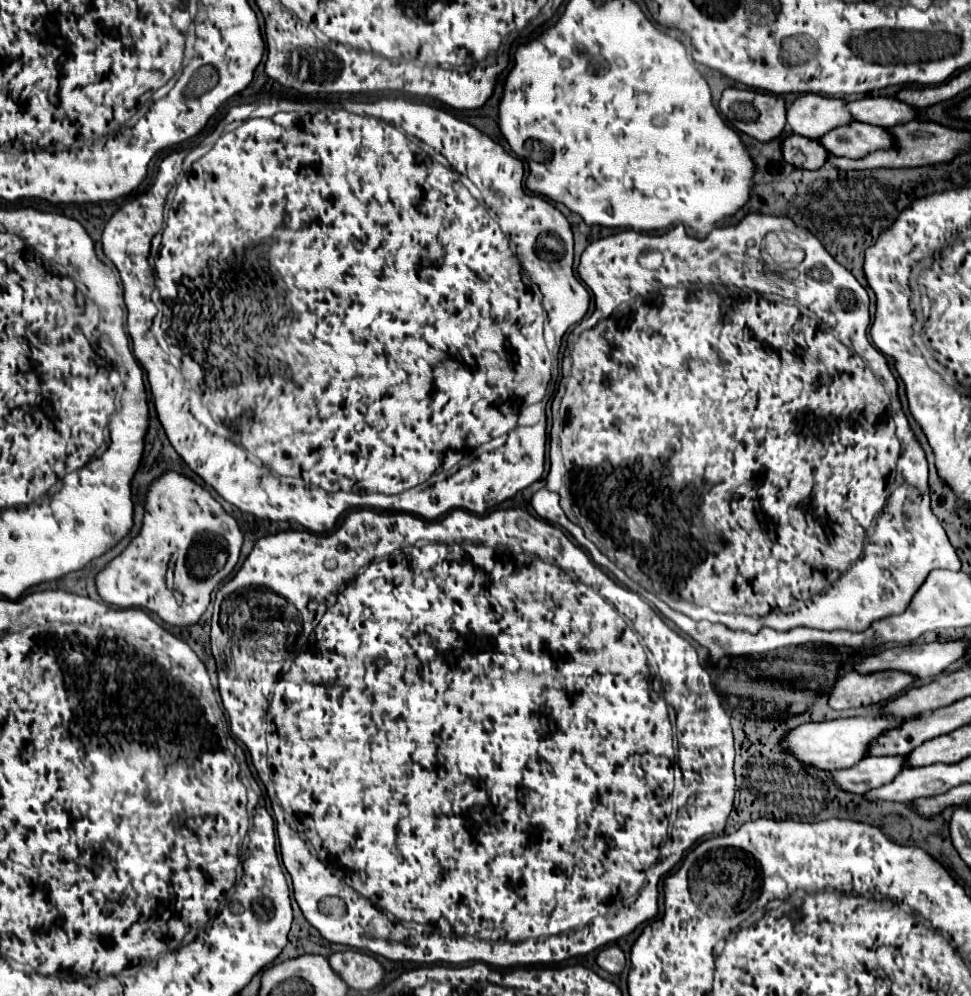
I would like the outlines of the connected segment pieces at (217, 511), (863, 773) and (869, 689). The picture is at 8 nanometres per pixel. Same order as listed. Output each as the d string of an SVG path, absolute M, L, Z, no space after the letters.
M170 471L150 485L140 533L114 561L108 563L104 571L98 573L96 587L100 597L116 607L144 607L154 611L170 625L192 625L206 611L214 587L232 573L240 557L240 547L242 531L238 529L238 523L222 509L222 505L188 477Z
M890 755L890 757L866 757L860 765L852 769L840 769L834 773L836 783L852 793L866 793L870 789L882 787L908 767L908 755Z
M876 671L876 673L846 673L830 693L832 709L850 709L898 697L914 683L914 675L904 671Z

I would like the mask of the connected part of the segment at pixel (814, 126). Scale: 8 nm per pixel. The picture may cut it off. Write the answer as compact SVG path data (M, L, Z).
M802 95L788 105L788 127L792 133L818 139L824 133L854 123L846 99L824 95Z

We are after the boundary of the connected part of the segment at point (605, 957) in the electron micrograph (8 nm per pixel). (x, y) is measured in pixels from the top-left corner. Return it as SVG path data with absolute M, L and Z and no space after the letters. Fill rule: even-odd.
M606 947L606 949L602 949L602 951L598 953L596 963L598 963L604 971L608 971L608 973L612 973L612 975L618 975L618 973L624 969L624 965L626 965L626 957L624 957L624 953L622 953L618 947Z

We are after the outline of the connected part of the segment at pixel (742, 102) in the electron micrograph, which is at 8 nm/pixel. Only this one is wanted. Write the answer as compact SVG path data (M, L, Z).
M736 87L726 89L720 99L720 113L728 119L728 123L734 129L738 129L762 143L778 139L786 129L786 101L772 93L762 93L762 91L754 91L754 89L736 89Z

